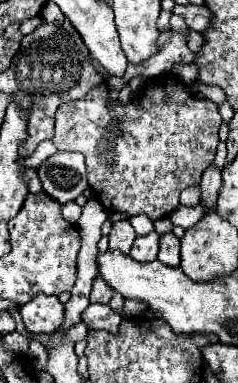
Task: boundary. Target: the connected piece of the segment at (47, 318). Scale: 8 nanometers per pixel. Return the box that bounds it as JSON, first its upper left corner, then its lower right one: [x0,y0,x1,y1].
[19,295,63,333]

